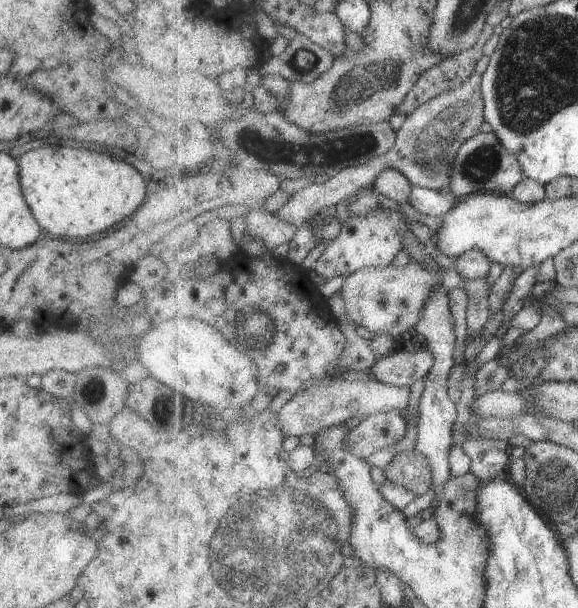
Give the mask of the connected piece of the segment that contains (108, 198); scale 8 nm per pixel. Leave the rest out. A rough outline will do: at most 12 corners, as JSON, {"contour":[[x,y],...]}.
{"contour":[[59,144],[18,158],[53,237],[84,239],[151,192],[119,157]]}

